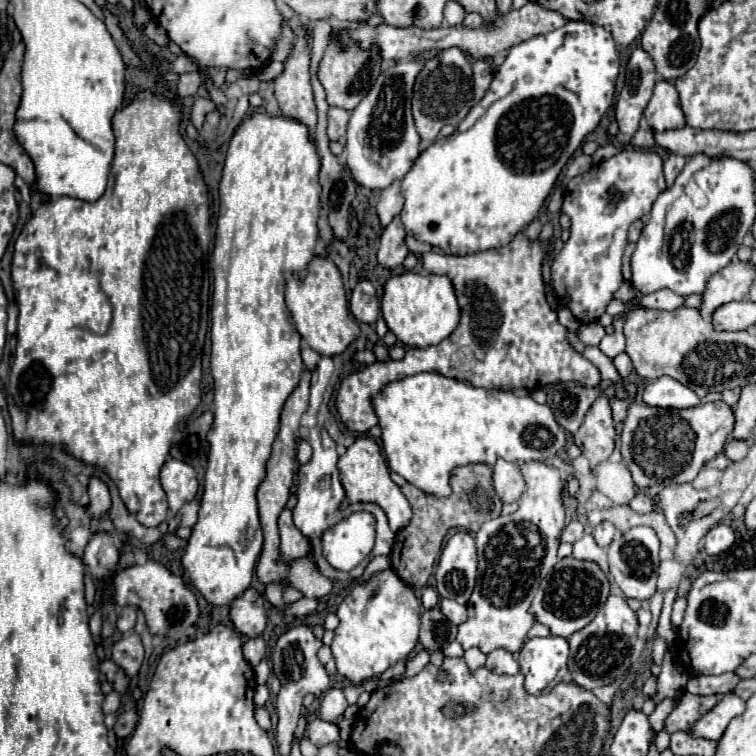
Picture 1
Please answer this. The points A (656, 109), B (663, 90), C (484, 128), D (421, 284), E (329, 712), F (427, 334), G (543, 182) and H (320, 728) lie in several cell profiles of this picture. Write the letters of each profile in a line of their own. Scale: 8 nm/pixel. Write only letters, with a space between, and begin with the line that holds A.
A B
C G
D F
E
H

